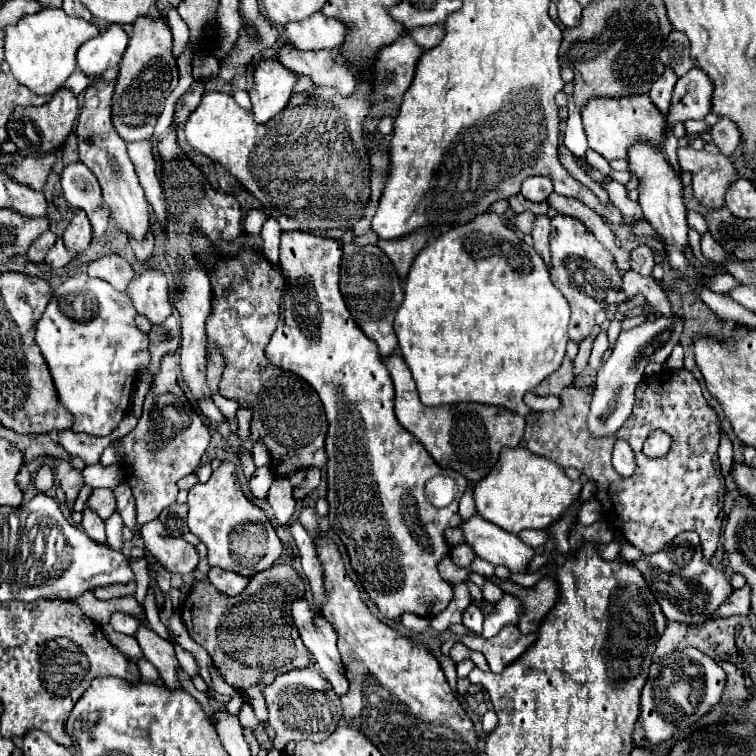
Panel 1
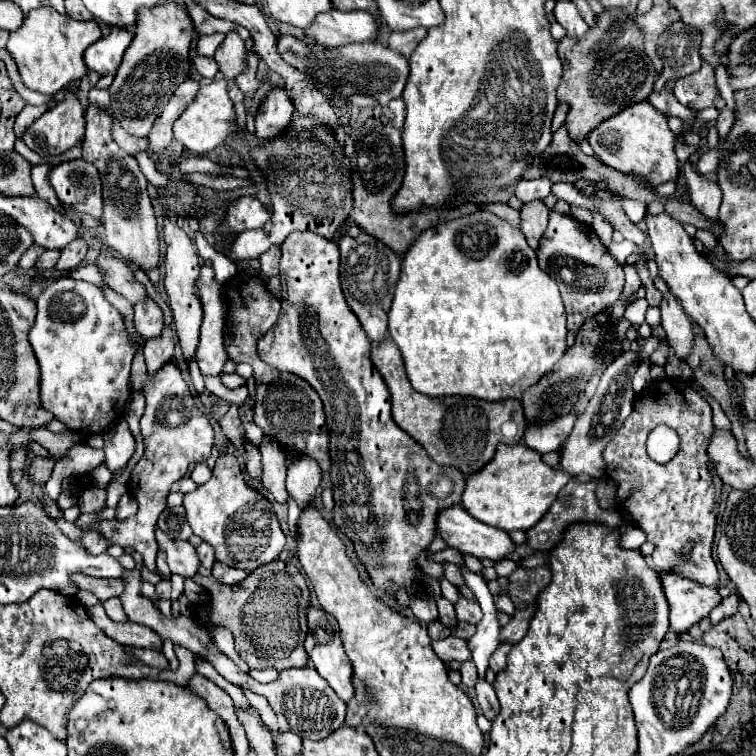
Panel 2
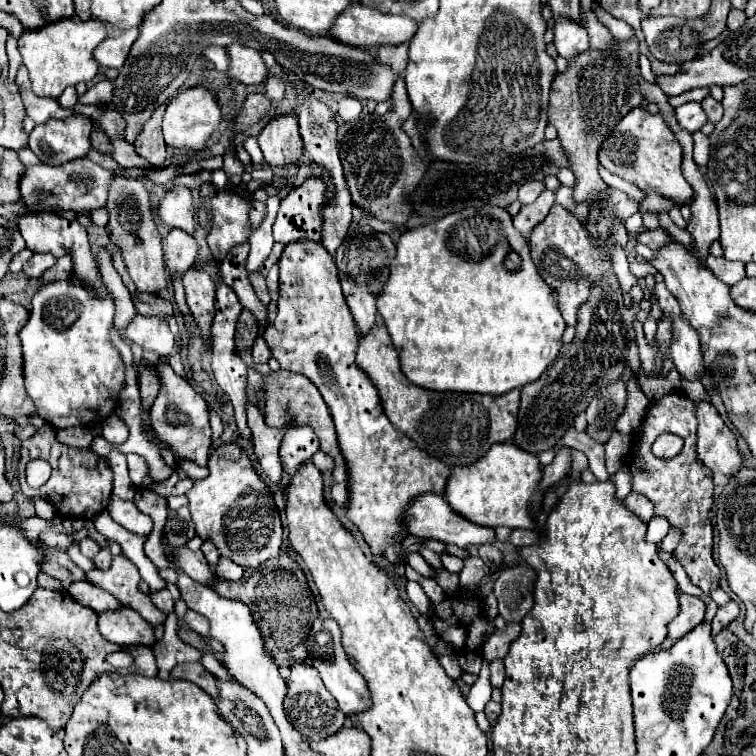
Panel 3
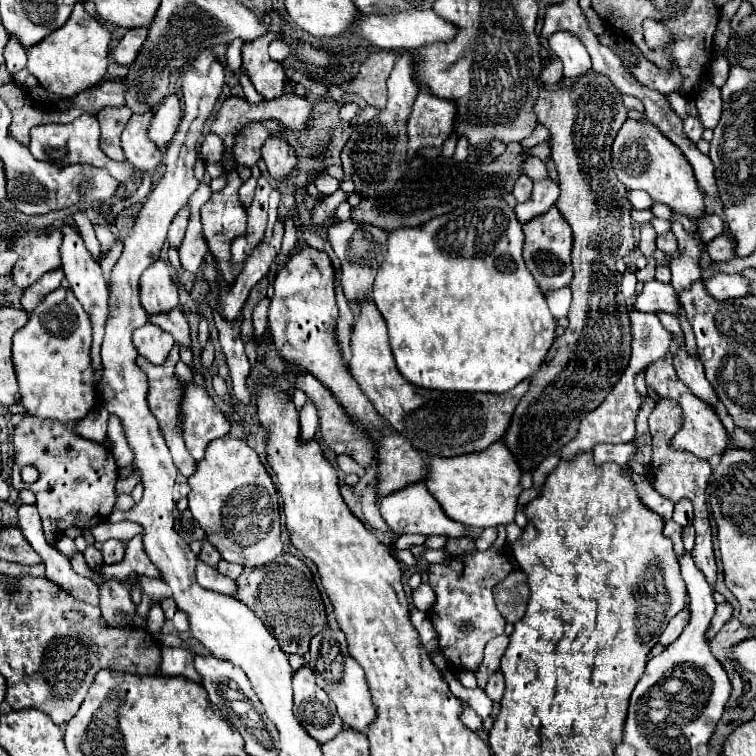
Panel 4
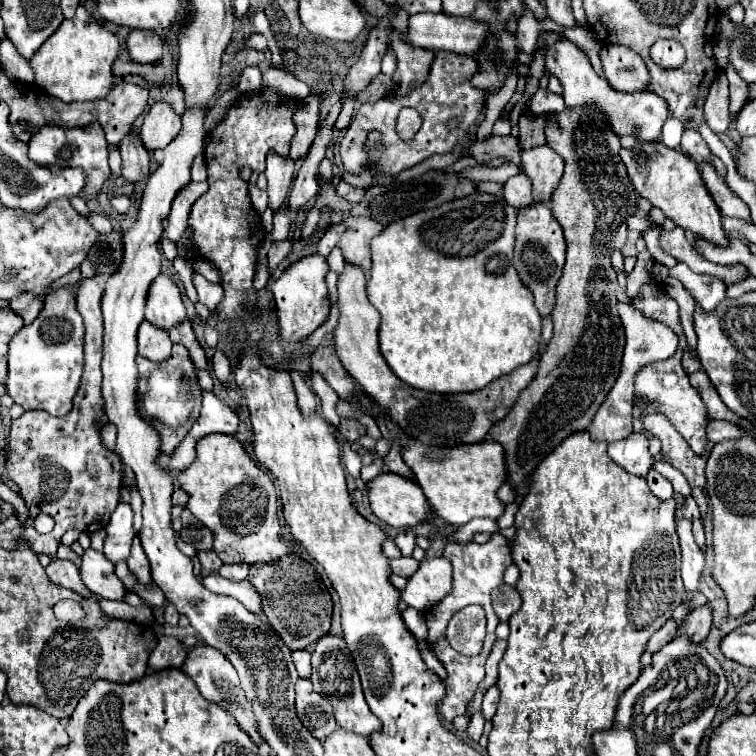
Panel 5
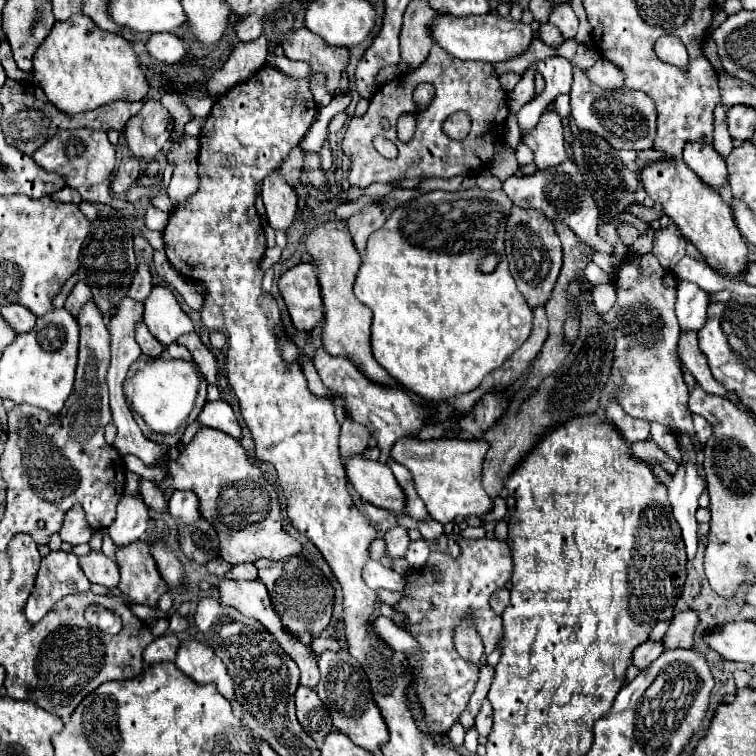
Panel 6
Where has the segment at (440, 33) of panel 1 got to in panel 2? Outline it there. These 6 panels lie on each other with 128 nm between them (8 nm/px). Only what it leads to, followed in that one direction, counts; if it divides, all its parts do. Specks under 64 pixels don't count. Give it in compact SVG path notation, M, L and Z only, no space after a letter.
M414 28L414 30L408 30L408 32L392 32L390 40L388 40L388 46L392 50L404 54L406 58L410 58L416 44L426 36L426 32L428 32L426 28Z

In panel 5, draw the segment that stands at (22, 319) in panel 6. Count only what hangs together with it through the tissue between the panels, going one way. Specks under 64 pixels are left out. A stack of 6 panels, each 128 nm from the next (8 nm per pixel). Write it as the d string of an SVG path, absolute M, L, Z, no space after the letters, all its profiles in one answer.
M22 292L10 300L10 308L24 318L24 324L32 324L44 306L44 296L46 296L44 292L42 294Z

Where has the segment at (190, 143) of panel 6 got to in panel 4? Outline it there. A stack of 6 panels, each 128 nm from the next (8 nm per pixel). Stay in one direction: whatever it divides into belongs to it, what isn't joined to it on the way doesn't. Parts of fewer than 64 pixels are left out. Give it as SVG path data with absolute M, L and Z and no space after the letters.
M180 212L180 216L176 218L176 222L172 222L172 226L168 230L168 238L166 238L166 244L168 246L180 248L180 244L184 240L186 226L188 226L188 216L190 216L190 212Z

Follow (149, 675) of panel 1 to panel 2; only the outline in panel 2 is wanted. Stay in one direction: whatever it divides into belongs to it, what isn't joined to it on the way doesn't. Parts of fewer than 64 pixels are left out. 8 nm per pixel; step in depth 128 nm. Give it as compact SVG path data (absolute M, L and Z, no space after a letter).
M174 645L175 653L179 653L180 656L180 666L177 670L163 670L159 674L159 679L161 681L168 681L178 684L183 687L188 686L189 679L197 673L195 667L195 654L188 649Z

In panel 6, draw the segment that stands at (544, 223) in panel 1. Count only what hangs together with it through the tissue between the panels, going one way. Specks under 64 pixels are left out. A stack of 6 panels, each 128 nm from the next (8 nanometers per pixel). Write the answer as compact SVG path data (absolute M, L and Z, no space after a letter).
M544 114L538 126L524 136L524 142L534 152L534 164L538 170L550 170L562 164L566 156L566 142L564 142L564 128L558 114Z

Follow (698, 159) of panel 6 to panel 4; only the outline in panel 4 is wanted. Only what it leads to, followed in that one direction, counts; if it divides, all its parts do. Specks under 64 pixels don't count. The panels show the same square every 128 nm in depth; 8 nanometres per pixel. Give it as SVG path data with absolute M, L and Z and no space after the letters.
M696 116L684 118L684 132L692 142L698 142L702 138L702 132L704 132L704 126L702 126L700 118L696 118Z

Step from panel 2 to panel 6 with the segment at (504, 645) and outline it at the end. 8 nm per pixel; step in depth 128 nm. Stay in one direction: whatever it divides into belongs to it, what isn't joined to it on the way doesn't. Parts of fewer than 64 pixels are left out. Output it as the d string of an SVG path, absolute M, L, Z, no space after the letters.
M484 700L478 716L476 716L476 728L480 732L480 736L488 736L492 730L492 706L488 700Z

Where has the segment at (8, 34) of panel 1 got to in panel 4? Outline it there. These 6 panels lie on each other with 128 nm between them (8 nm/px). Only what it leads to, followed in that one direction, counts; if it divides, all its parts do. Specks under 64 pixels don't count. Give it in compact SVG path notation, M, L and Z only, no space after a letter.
M78 2L68 22L56 32L48 34L36 46L26 48L28 70L40 82L40 86L56 96L72 98L78 92L84 92L102 82L108 68L108 50L110 50L110 30L106 24L100 24L86 8Z

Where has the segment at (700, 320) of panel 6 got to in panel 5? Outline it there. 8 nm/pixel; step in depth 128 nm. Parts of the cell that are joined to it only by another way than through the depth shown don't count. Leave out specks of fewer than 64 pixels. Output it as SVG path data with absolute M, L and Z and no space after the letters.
M678 262L674 268L670 268L670 276L676 276L678 280L682 280L682 284L692 292L694 300L706 312L712 312L716 304L726 298L728 284L722 278L708 276L708 274L696 274L684 262Z

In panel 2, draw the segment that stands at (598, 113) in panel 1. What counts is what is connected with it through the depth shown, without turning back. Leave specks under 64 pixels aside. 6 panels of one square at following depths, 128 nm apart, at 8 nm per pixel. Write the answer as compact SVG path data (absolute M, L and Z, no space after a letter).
M646 100L630 104L620 114L606 118L588 134L588 142L604 164L620 172L642 174L652 186L678 178L678 158L674 152L676 138L668 128L668 116L652 108Z

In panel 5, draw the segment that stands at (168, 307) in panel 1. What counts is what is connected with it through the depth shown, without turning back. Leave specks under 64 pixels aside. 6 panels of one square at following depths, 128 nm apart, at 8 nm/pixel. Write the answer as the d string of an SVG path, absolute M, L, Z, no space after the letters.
M146 320L140 324L138 328L138 354L142 354L144 358L162 364L170 358L170 348L172 342L168 338L168 332L162 328L156 328L152 324L148 324Z

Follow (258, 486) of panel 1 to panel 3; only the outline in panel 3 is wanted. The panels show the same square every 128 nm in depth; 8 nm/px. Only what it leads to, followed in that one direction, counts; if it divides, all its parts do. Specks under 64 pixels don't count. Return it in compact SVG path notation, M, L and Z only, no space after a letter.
M224 282L218 284L218 292L216 292L216 318L214 318L214 348L212 348L212 374L214 380L218 382L218 386L222 388L222 392L230 398L234 412L236 412L236 424L238 424L238 434L246 440L252 442L252 432L246 424L246 364L242 362L242 358L234 352L234 330L236 330L236 322L238 316L242 312L242 304L238 300L238 296L234 294L234 290L230 286L226 286Z

